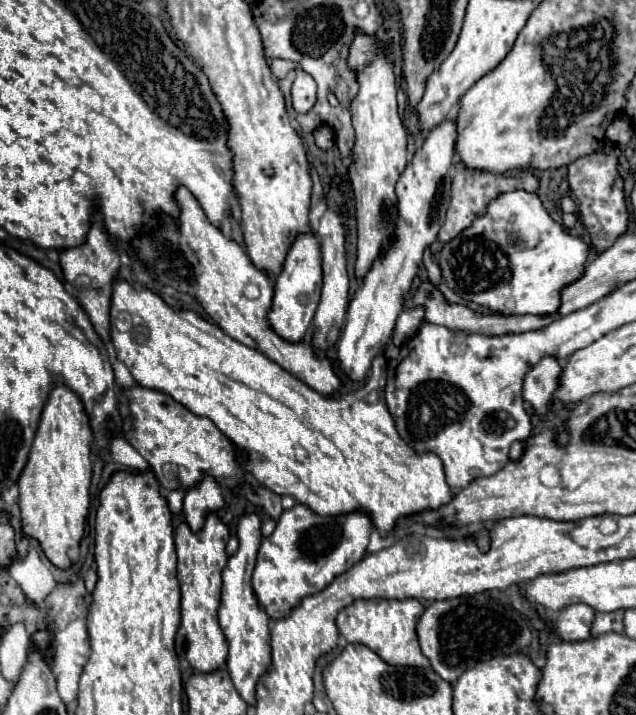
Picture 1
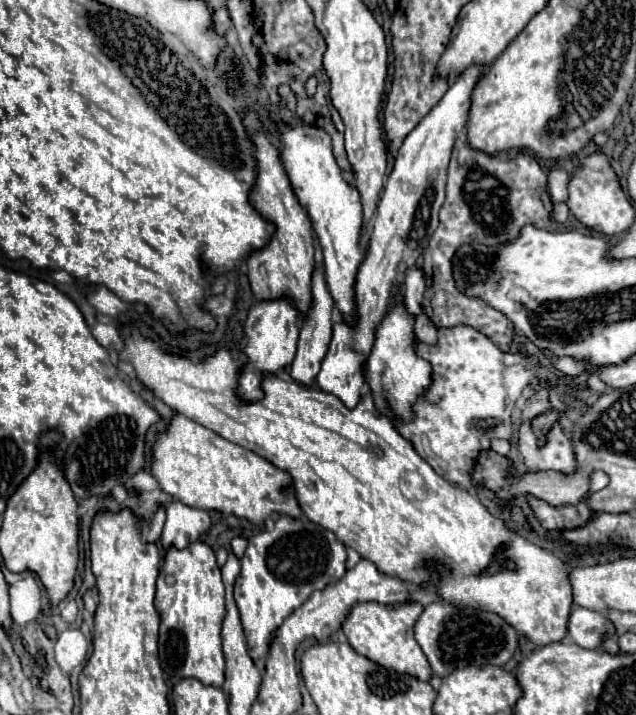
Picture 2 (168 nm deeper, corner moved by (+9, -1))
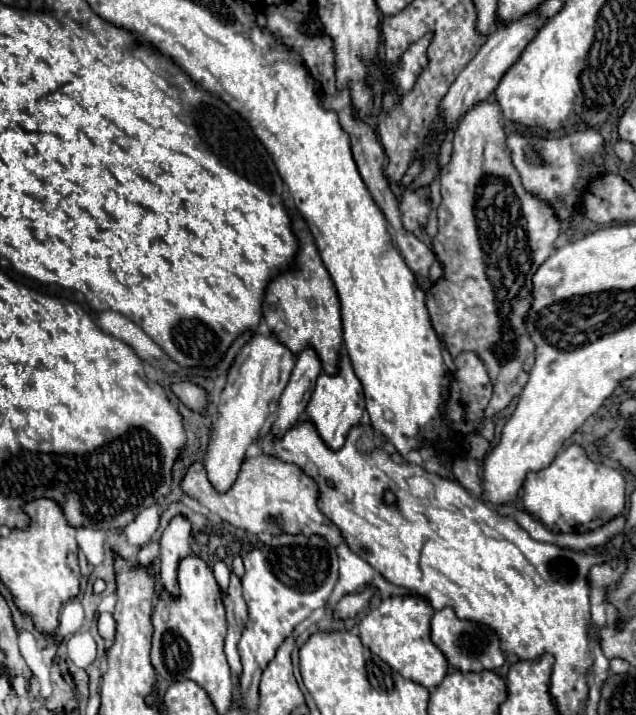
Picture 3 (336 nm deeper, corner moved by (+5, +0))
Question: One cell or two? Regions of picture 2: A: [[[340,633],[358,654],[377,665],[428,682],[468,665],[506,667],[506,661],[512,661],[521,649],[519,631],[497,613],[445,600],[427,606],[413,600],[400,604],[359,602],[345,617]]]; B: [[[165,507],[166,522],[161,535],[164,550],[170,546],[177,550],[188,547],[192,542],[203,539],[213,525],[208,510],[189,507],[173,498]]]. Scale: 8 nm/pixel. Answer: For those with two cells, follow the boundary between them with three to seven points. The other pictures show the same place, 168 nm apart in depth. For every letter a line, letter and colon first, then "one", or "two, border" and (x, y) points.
A: two, border (424, 606), (412, 629), (415, 641), (420, 647), (434, 677)
B: one

